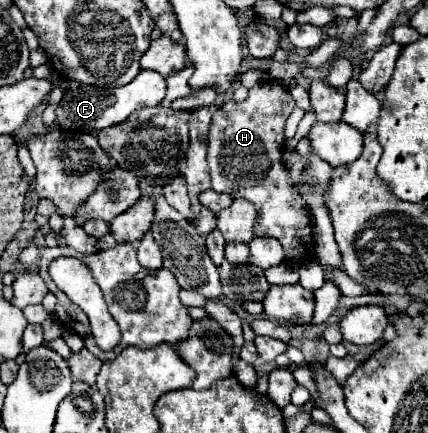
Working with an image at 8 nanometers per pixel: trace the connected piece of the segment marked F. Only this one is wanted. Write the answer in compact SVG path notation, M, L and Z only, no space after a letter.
M142 70L130 84L122 88L102 90L88 84L78 84L64 90L64 96L56 108L56 122L64 132L98 132L112 124L122 124L132 112L158 106L166 96L166 80L154 70Z

